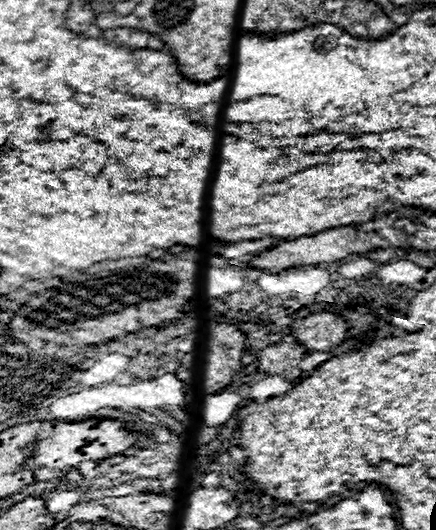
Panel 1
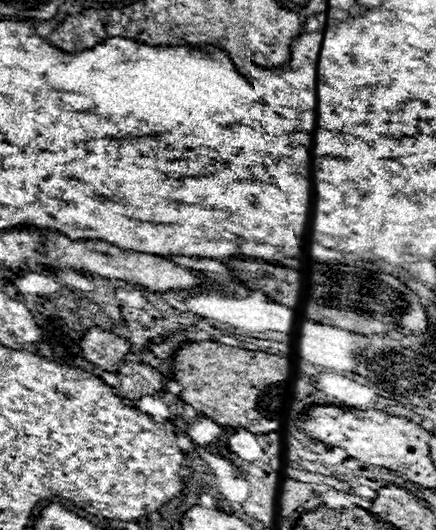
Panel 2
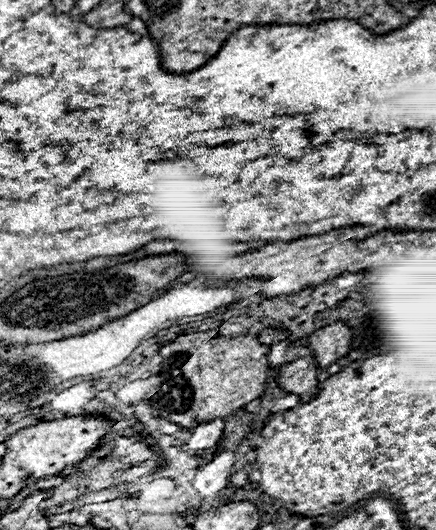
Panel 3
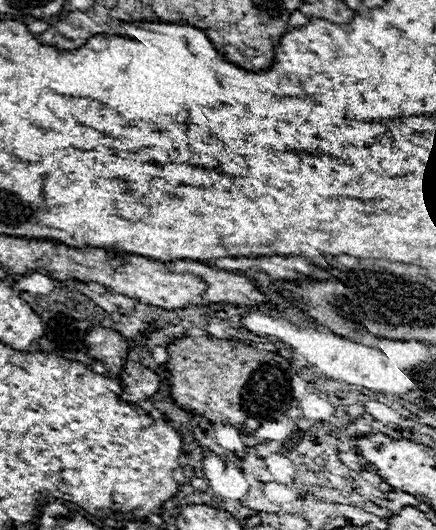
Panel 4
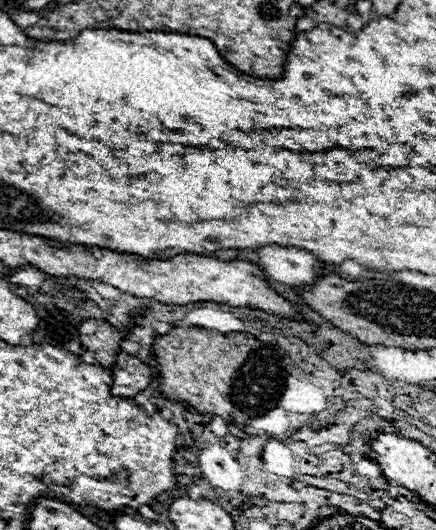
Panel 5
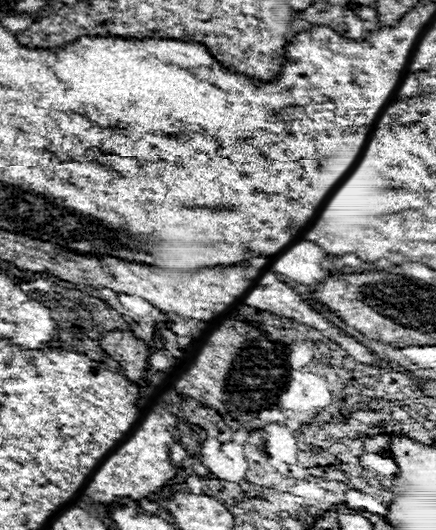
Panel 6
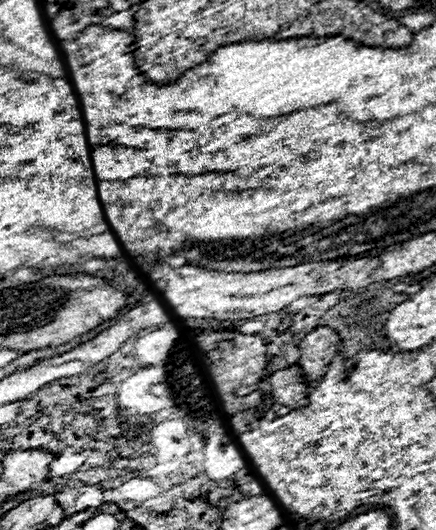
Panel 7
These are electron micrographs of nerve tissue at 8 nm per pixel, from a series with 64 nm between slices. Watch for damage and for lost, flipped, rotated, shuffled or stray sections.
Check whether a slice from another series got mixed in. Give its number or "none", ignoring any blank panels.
none

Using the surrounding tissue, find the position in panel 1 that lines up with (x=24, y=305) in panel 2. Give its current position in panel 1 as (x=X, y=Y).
(x=417, y=294)

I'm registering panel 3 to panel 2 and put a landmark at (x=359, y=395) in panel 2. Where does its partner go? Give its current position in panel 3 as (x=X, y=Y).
(x=66, y=403)

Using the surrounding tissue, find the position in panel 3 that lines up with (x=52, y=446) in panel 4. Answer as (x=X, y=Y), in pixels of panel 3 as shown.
(x=384, y=443)

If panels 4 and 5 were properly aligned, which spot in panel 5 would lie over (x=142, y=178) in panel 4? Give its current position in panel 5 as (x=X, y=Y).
(x=134, y=169)

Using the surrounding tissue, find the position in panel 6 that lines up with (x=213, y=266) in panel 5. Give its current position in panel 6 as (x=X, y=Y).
(x=235, y=274)

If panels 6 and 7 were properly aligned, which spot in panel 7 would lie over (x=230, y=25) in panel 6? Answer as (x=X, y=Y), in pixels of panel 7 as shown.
(x=190, y=26)

